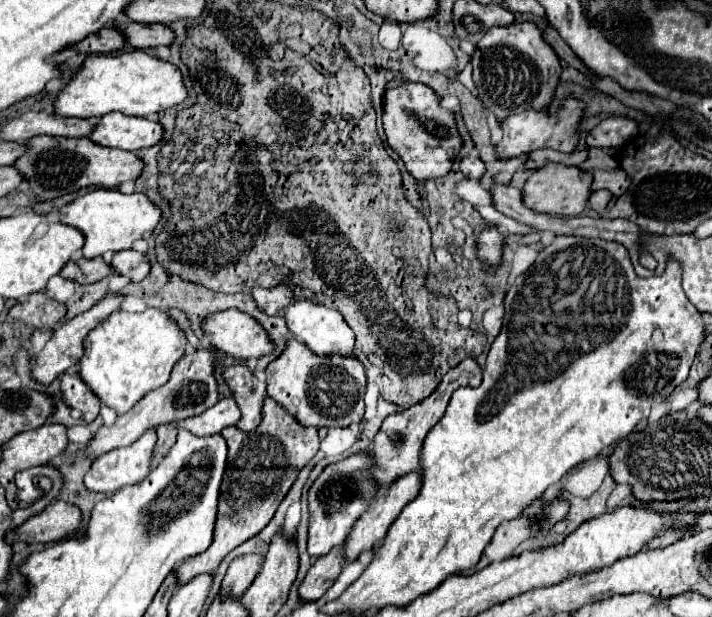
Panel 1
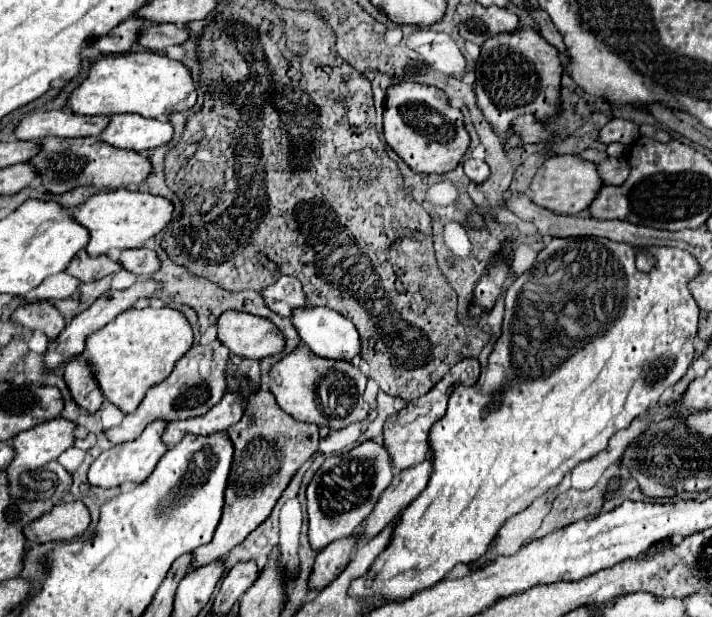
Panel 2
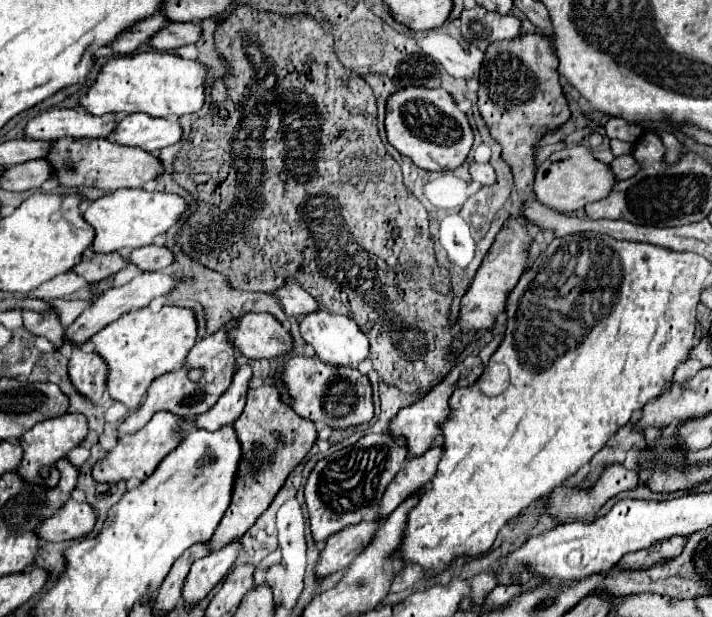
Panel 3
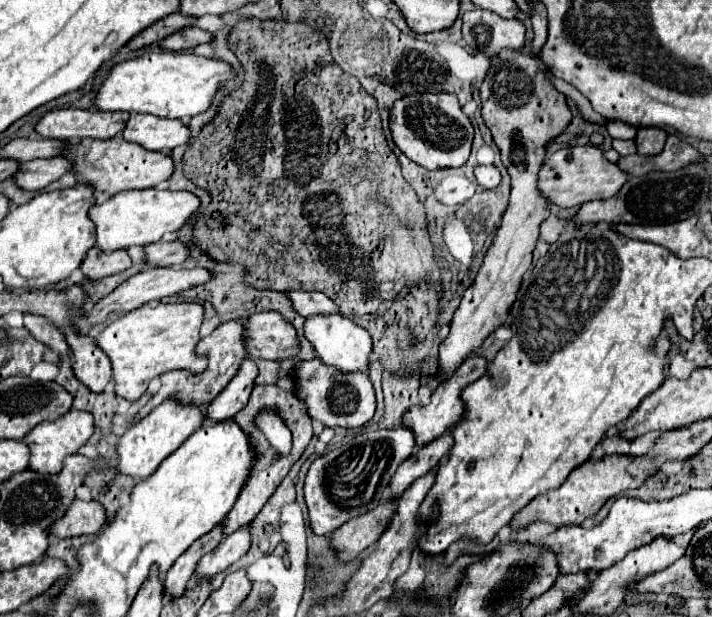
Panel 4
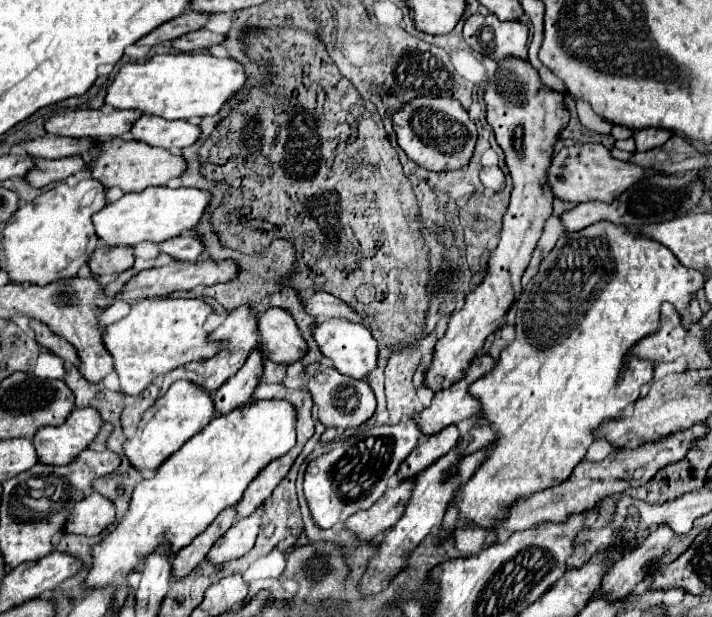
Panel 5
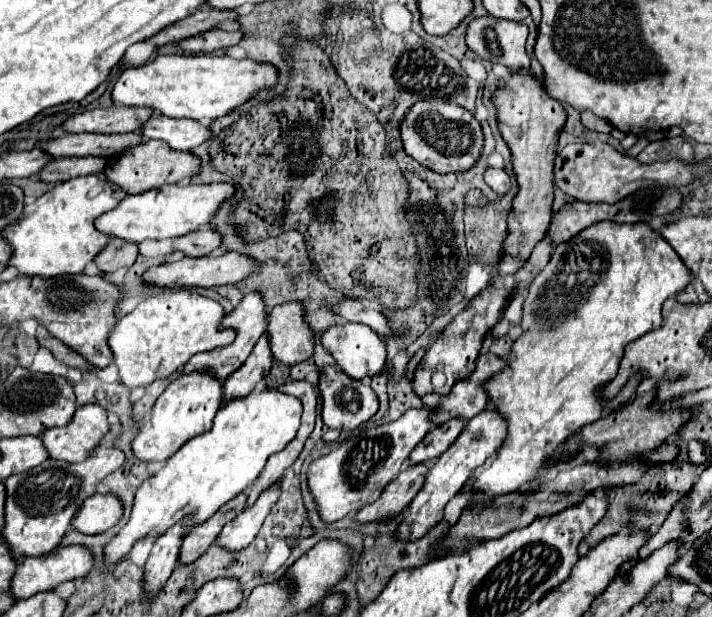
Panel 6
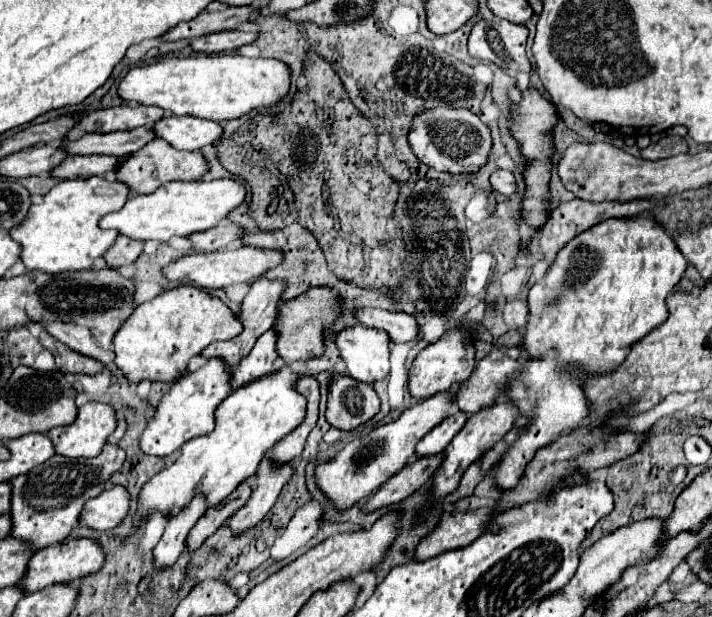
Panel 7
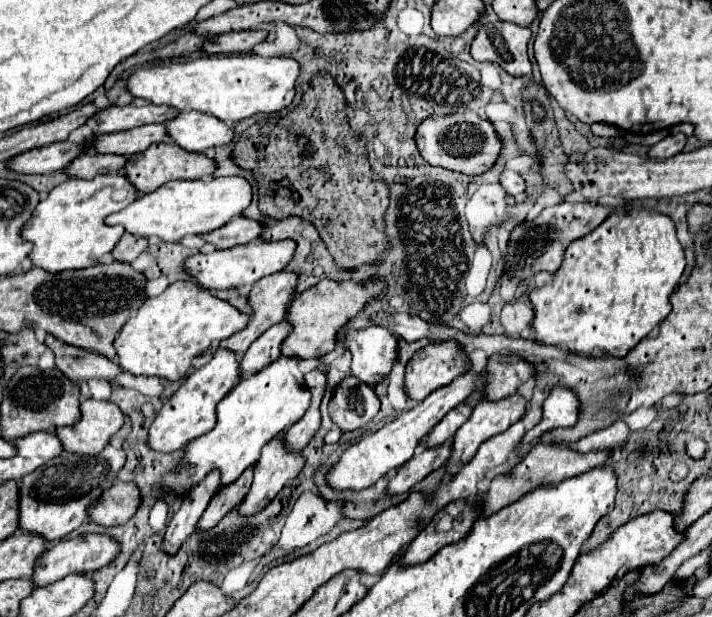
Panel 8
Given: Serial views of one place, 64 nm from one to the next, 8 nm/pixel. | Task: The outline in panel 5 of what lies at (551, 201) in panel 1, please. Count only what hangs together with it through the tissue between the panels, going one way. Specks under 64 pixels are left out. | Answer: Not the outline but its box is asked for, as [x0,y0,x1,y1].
[546,142,646,202]

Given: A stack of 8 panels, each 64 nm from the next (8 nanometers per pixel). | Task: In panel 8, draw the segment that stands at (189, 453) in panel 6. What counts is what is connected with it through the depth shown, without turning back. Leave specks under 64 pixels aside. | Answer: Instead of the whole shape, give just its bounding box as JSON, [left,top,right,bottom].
[156,356,310,498]

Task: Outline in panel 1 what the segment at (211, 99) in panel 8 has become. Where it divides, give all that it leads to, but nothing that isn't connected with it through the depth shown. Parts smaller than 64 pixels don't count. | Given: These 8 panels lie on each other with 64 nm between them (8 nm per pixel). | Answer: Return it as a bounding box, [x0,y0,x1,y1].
[54,50,188,118]

